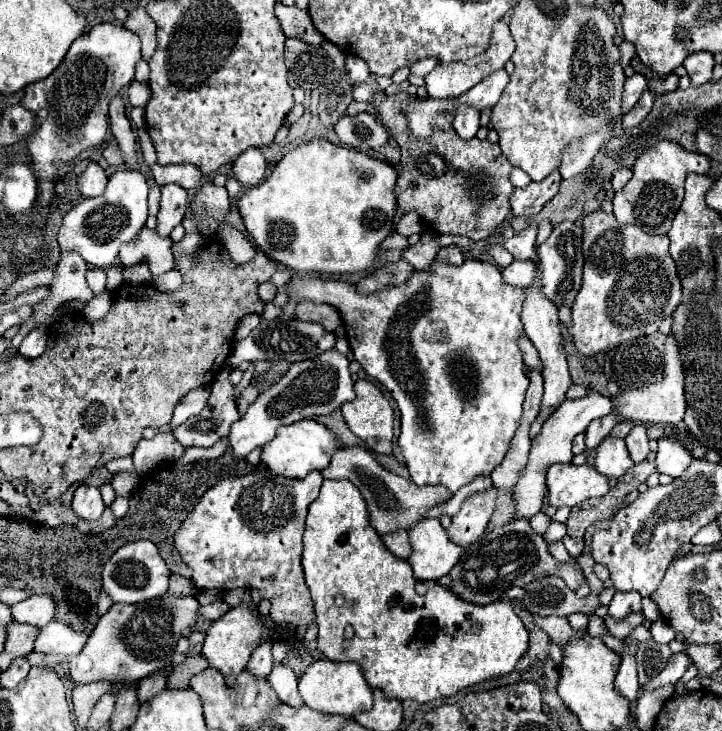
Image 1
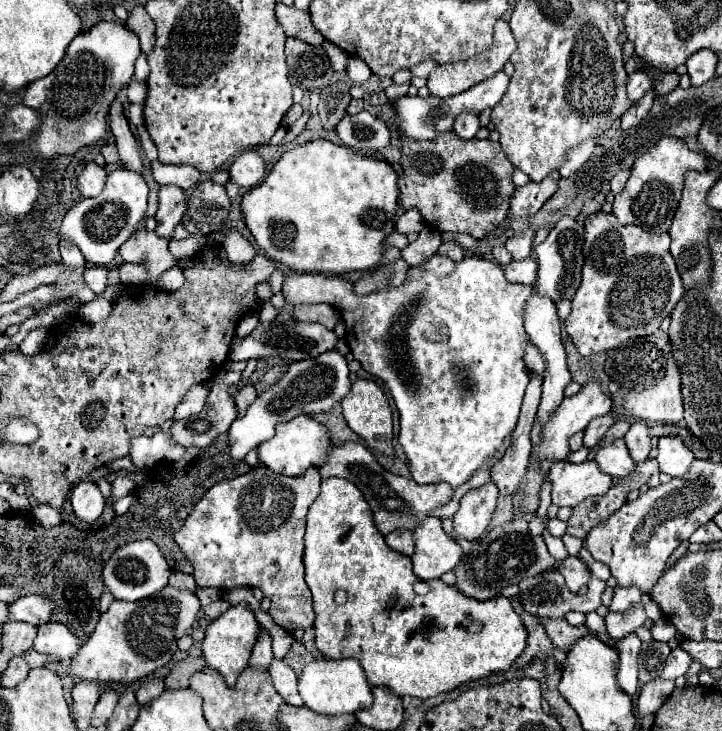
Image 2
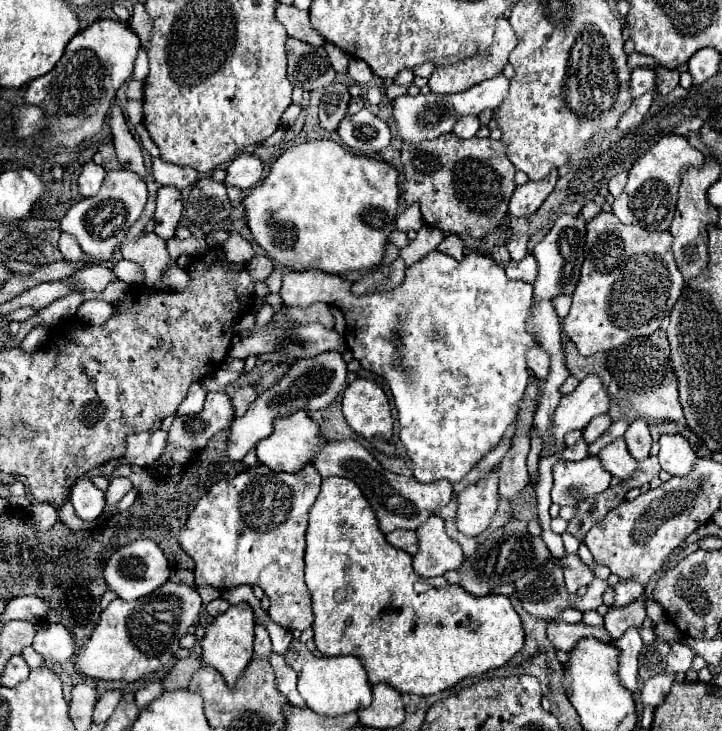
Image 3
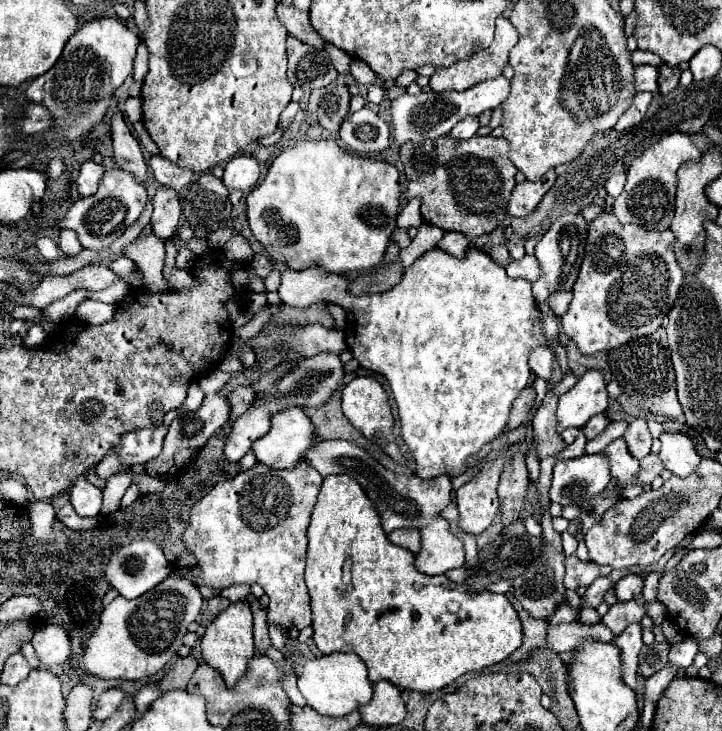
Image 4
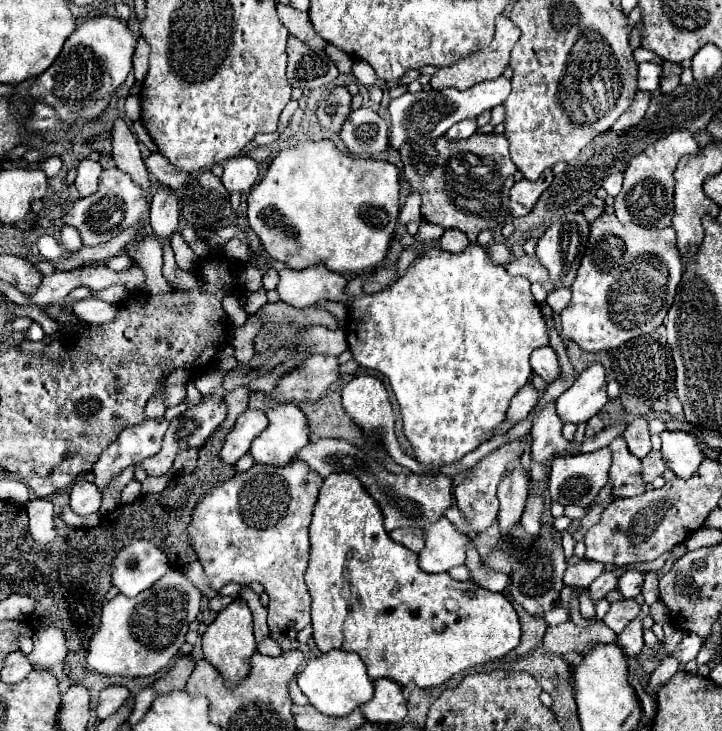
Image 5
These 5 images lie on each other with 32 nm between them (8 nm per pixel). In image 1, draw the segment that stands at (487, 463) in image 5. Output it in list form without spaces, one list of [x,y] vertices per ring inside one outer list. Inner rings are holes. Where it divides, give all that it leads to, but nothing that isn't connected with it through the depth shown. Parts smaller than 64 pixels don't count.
[[[492,486],[486,492],[476,492],[468,496],[462,502],[460,512],[452,518],[452,526],[448,530],[448,536],[452,542],[464,546],[464,544],[474,544],[480,540],[484,534],[488,520],[494,512],[494,502],[496,502],[496,488]]]

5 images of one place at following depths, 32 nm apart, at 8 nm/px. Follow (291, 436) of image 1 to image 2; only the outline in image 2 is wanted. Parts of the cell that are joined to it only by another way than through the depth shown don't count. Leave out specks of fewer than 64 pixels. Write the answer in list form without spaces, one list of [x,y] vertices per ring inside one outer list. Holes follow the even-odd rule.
[[[296,416],[296,420],[288,420],[284,424],[276,424],[276,434],[272,440],[266,440],[258,446],[258,458],[264,466],[268,466],[276,474],[286,476],[302,476],[308,468],[318,468],[324,462],[324,456],[330,448],[330,436],[314,418],[310,416]]]

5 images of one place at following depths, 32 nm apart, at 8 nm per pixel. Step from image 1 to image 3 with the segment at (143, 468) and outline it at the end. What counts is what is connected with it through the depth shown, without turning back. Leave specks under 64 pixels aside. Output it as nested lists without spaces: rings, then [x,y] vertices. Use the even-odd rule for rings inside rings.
[[[154,430],[154,432],[138,432],[128,436],[126,440],[126,452],[122,458],[126,458],[130,464],[136,466],[150,466],[154,464],[166,446],[166,430]]]

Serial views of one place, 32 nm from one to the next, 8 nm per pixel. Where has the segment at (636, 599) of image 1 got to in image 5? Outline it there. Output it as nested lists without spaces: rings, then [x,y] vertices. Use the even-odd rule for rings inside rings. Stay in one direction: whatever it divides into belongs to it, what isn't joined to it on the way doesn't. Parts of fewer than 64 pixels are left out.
[[[626,570],[622,576],[620,576],[620,582],[618,582],[618,590],[624,594],[624,598],[636,598],[640,594],[640,588],[644,584],[644,574],[642,570]]]

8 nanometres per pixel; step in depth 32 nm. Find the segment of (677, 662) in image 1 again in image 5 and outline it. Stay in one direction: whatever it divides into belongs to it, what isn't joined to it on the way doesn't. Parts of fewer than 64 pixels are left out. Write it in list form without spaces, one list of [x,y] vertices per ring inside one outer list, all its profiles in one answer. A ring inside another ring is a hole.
[[[686,632],[684,638],[682,638],[682,642],[678,644],[678,648],[674,650],[672,656],[678,658],[680,664],[688,664],[692,658],[696,658],[698,650],[702,648],[702,644],[704,644],[704,640],[700,636],[696,636],[694,632]]]

